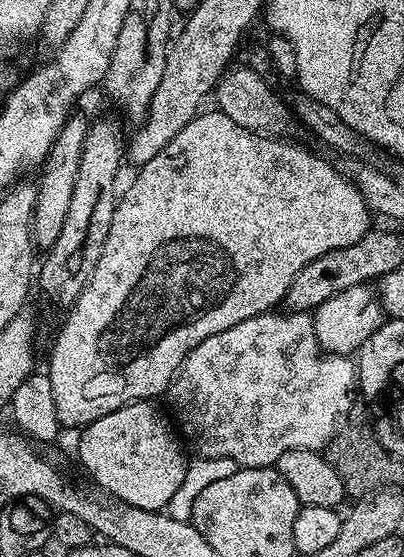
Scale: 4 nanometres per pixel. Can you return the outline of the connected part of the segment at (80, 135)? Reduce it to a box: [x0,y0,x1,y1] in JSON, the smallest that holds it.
[32,114,91,250]

